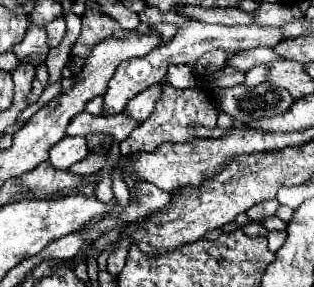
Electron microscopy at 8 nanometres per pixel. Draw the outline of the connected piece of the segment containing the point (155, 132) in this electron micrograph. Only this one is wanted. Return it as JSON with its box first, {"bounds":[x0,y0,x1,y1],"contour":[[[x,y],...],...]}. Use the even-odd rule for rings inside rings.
{"bounds":[120,83,217,156],"contour":[[[165,83],[165,91],[161,99],[157,101],[157,107],[153,115],[143,121],[137,129],[133,130],[129,137],[120,143],[120,152],[124,156],[131,156],[138,151],[153,152],[163,143],[191,143],[197,137],[193,135],[193,129],[205,127],[213,129],[217,121],[217,107],[207,91],[203,89],[175,89],[169,83]]]}

